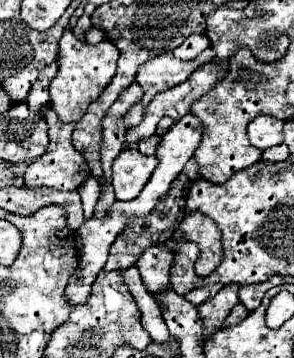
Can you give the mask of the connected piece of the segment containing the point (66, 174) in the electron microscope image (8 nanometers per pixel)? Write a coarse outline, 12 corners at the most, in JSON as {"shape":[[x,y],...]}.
{"shape":[[44,109],[48,149],[26,167],[26,187],[78,189],[90,167],[72,145],[74,123]]}

